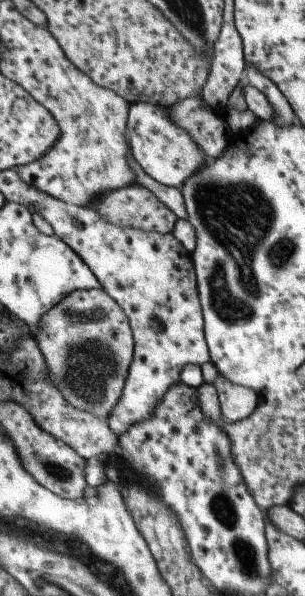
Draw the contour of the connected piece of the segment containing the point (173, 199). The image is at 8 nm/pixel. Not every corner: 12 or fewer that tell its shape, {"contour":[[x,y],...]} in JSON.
{"contour":[[130,153],[136,183],[168,205],[178,219],[187,219],[182,191],[152,179]]}

